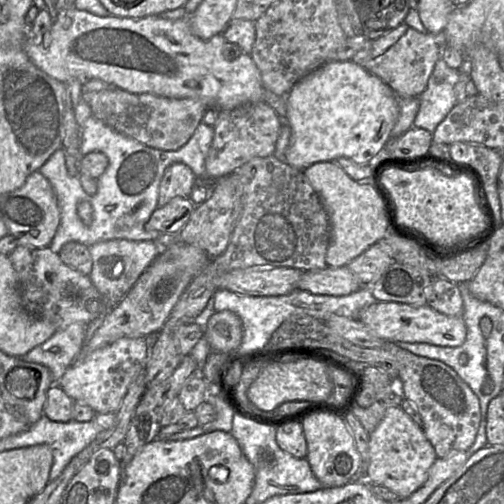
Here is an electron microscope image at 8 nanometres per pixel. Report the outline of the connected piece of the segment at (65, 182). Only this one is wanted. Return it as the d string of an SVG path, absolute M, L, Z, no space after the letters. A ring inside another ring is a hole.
M91 115L80 131L80 155L102 152L108 158L108 167L97 178L97 192L88 195L78 177L70 175L66 165L66 150L59 148L39 169L51 183L60 210L60 224L49 245L52 252L59 254L68 242L79 242L87 247L113 239L133 241L155 241L161 233L146 229L152 213L158 207L158 194L161 179L167 167L174 163L187 165L196 177L206 176L205 160L212 144L214 128L199 123L189 141L178 150L165 151L149 147L139 141L120 134L103 121ZM89 201L93 207L93 221L85 225L77 213L77 204Z

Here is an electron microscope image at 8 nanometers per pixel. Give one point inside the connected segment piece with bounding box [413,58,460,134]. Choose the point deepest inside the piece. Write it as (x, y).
(438, 99)

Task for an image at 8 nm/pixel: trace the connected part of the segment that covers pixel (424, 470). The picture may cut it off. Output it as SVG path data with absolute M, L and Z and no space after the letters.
M390 407L382 421L369 434L366 481L389 488L398 498L407 498L426 482L429 470L436 459L436 452L422 427L417 425L401 407Z

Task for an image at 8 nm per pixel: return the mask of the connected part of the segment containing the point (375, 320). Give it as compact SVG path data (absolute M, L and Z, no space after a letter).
M375 302L362 309L357 320L378 337L392 342L427 343L444 347L459 347L465 340L467 328L462 316L447 316L428 305L413 306L397 302Z

